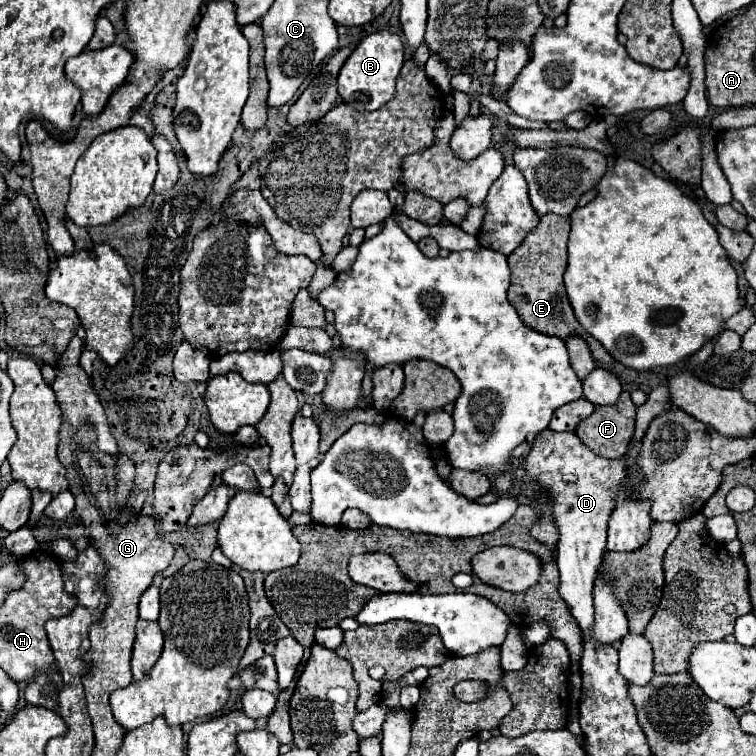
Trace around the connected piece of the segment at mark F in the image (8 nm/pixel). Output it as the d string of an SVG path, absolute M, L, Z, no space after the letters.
M621 393L615 405L595 407L595 411L577 425L579 439L599 457L619 459L629 447L635 431L635 405L629 393Z

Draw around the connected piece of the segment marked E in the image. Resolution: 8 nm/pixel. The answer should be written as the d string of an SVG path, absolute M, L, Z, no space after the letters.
M545 215L541 217L539 225L525 237L523 245L517 247L509 255L509 267L511 267L511 287L509 287L509 303L519 313L521 321L535 329L537 333L547 333L559 339L567 337L581 337L587 341L593 357L599 363L611 363L613 357L605 351L605 347L593 339L585 329L579 325L579 321L573 315L571 303L565 293L563 285L563 273L567 269L567 235L571 229L571 219L563 215Z

